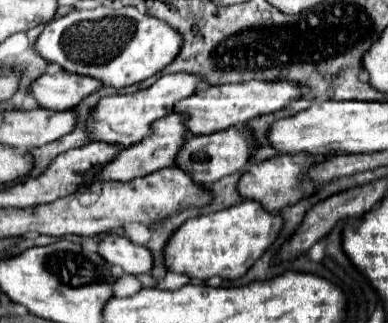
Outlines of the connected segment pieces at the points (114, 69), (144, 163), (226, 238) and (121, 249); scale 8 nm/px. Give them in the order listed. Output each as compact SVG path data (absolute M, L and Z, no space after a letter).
M100 5L90 11L70 11L60 19L52 19L40 33L34 49L68 73L88 75L112 87L124 87L140 83L170 65L182 49L182 33L160 19L140 13L136 7L114 9Z
M170 113L166 115L164 119L158 119L158 123L154 123L154 133L146 139L142 139L140 143L136 145L130 145L126 147L114 161L110 161L98 175L96 179L114 179L114 181L130 181L134 177L142 177L142 175L148 175L148 173L154 173L162 167L170 167L176 157L178 157L178 151L184 147L186 143L186 135L188 135L188 127L186 127L186 121L190 117L186 113Z
M246 199L230 209L188 219L166 245L166 265L170 271L186 273L192 281L206 281L214 275L238 279L264 255L282 229L282 215L270 215L254 199Z
M108 233L98 247L98 253L110 263L120 267L124 273L140 275L150 273L154 269L154 257L152 251L144 245L136 245L124 235Z

